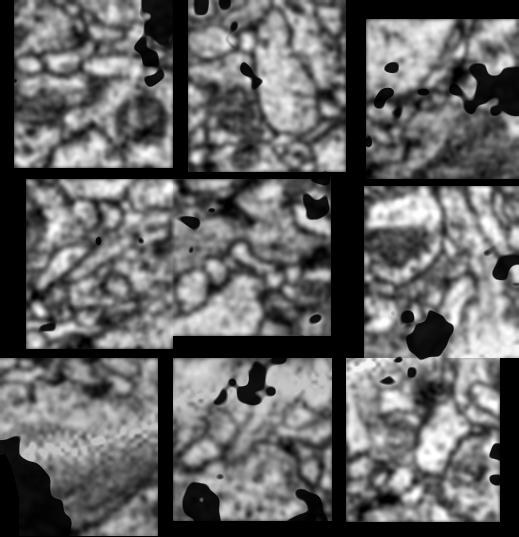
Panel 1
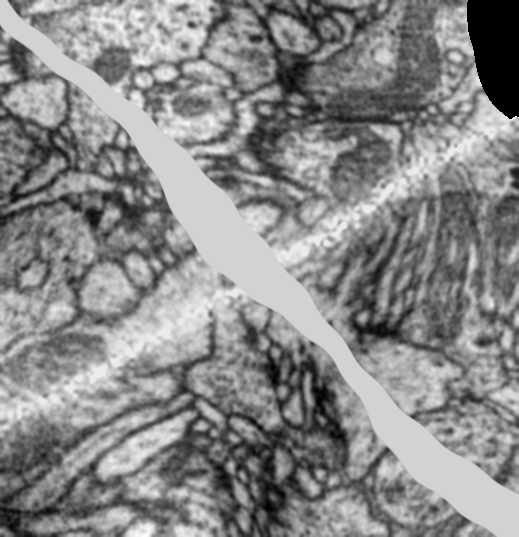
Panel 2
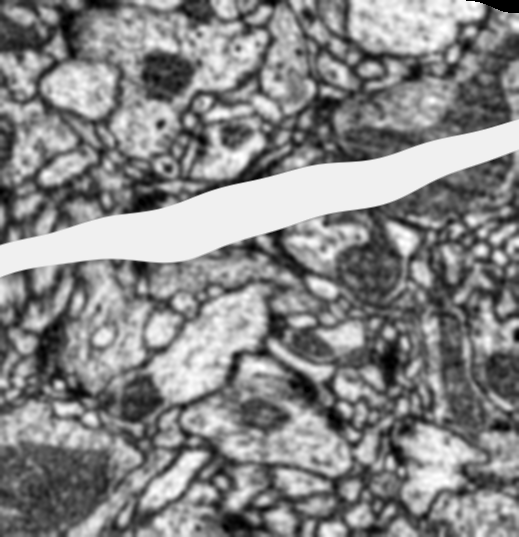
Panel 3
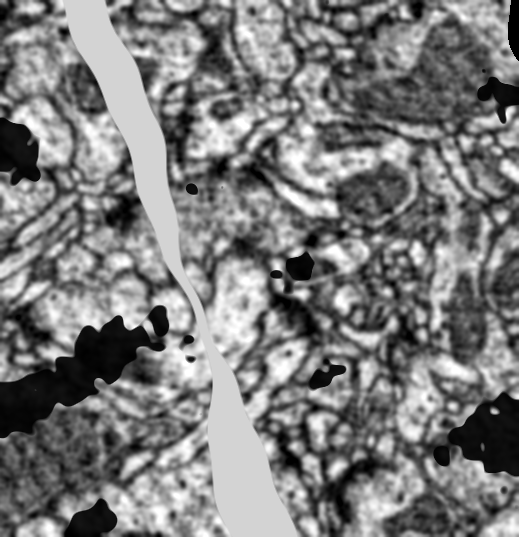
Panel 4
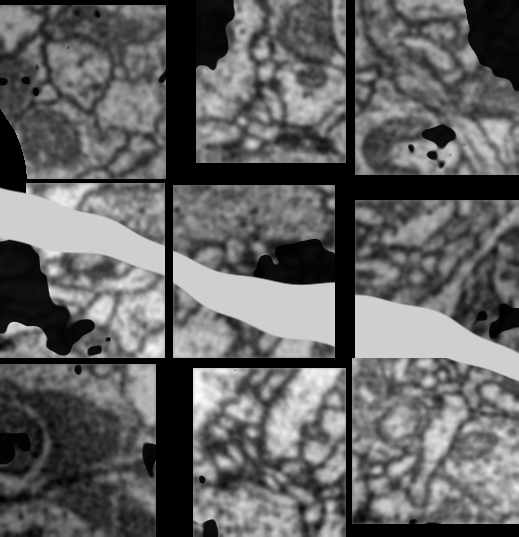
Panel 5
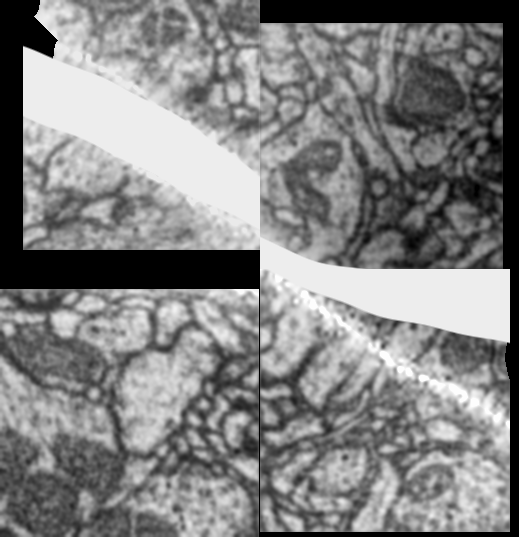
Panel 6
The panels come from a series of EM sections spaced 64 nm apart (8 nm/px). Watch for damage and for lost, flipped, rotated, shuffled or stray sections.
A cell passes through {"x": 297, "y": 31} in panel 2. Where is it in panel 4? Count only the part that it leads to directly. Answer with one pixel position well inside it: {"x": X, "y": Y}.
{"x": 317, "y": 33}

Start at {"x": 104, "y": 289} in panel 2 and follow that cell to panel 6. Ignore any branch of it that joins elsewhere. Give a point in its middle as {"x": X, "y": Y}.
{"x": 175, "y": 314}

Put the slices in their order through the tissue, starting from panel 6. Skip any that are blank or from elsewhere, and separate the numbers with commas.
6, 5, 1, 4, 3, 2

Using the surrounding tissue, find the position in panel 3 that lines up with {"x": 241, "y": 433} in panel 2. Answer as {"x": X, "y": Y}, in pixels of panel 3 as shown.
{"x": 275, "y": 476}

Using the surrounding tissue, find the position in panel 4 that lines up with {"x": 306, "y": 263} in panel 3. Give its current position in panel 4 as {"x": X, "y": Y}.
{"x": 307, "y": 188}

